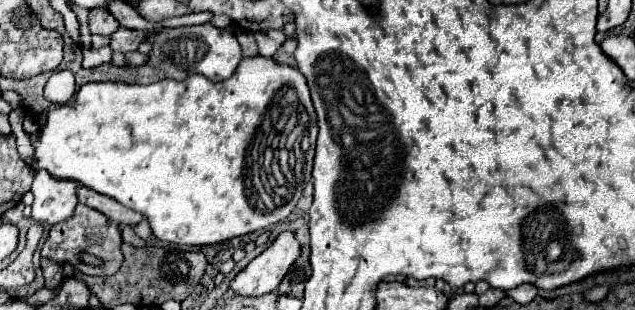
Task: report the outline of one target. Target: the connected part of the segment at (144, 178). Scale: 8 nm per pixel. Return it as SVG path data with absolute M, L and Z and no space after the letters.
M265 57L243 59L237 71L223 83L207 81L207 77L197 73L187 75L183 81L163 79L151 85L87 83L75 93L73 103L69 101L49 111L45 125L39 129L37 143L33 145L33 169L43 169L55 179L81 183L133 211L143 213L153 235L167 243L191 247L215 245L233 237L267 229L289 217L301 191L295 193L291 203L277 207L273 213L257 213L243 193L245 186L241 161L245 161L245 149L257 125L261 123L261 113L265 113L273 93L277 93L277 89L283 85L289 85L297 91L301 105L313 117L315 109L305 77L297 69L279 65Z

